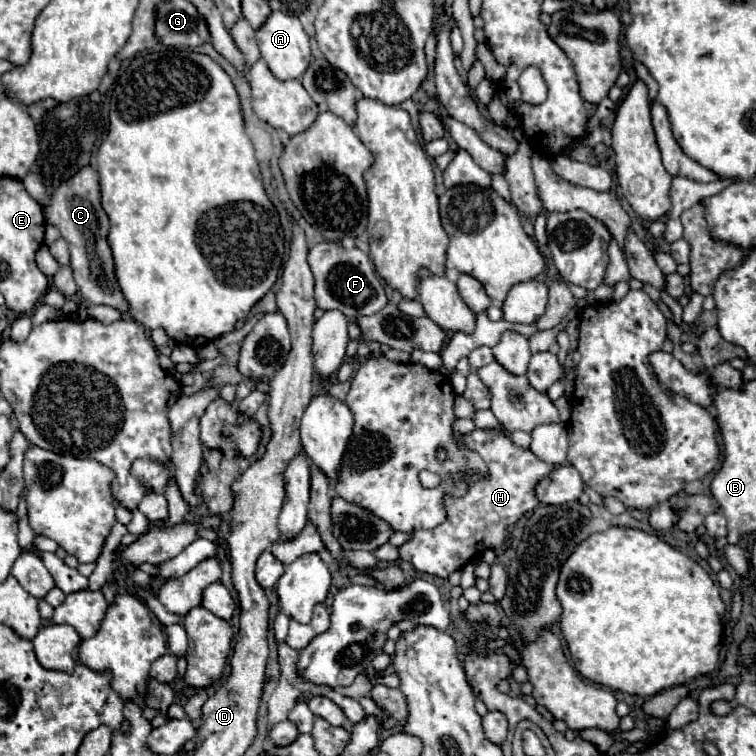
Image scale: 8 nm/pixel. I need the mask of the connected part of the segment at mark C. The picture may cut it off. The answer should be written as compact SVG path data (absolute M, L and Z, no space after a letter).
M86 166L76 176L62 182L52 194L52 204L44 208L44 216L48 224L54 224L60 228L62 238L70 246L70 256L72 256L70 266L74 270L74 280L80 288L80 296L90 304L104 304L120 312L128 312L130 304L126 304L126 298L118 288L118 280L114 272L114 258L108 244L110 222L100 202L98 172Z

